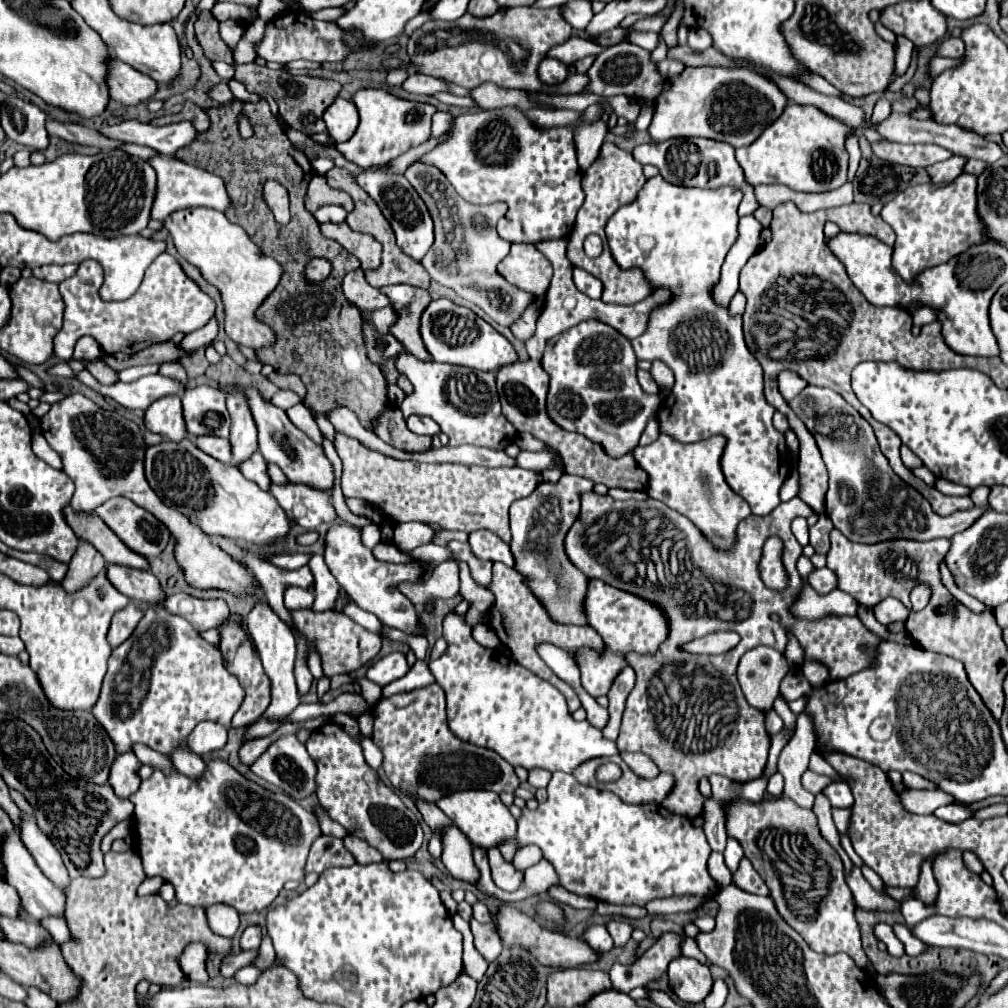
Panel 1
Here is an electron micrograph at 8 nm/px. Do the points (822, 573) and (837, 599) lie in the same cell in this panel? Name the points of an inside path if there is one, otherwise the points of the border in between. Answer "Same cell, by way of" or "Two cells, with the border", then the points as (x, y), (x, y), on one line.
Two cells, with the border (808, 579), (812, 588), (820, 595), (827, 595), (837, 587)

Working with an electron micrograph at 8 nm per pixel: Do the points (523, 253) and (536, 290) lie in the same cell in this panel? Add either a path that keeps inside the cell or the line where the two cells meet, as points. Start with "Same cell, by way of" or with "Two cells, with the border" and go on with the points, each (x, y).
Same cell, by way of (525, 272)

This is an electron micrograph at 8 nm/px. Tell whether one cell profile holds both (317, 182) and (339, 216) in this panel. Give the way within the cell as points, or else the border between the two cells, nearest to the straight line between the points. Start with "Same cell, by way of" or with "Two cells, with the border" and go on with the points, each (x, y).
Two cells, with the border (312, 213), (318, 210), (318, 208), (327, 205), (341, 206), (342, 208), (345, 208), (349, 213)

